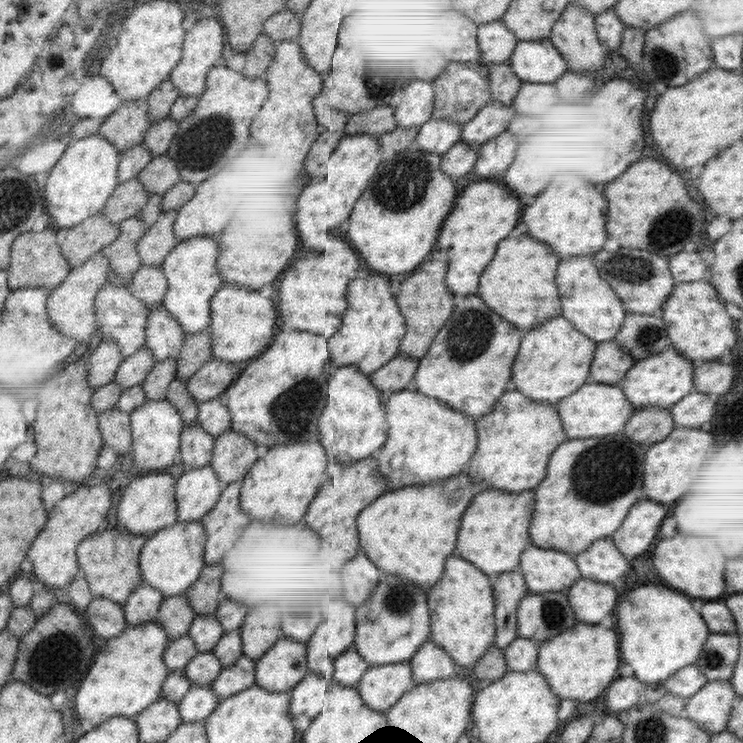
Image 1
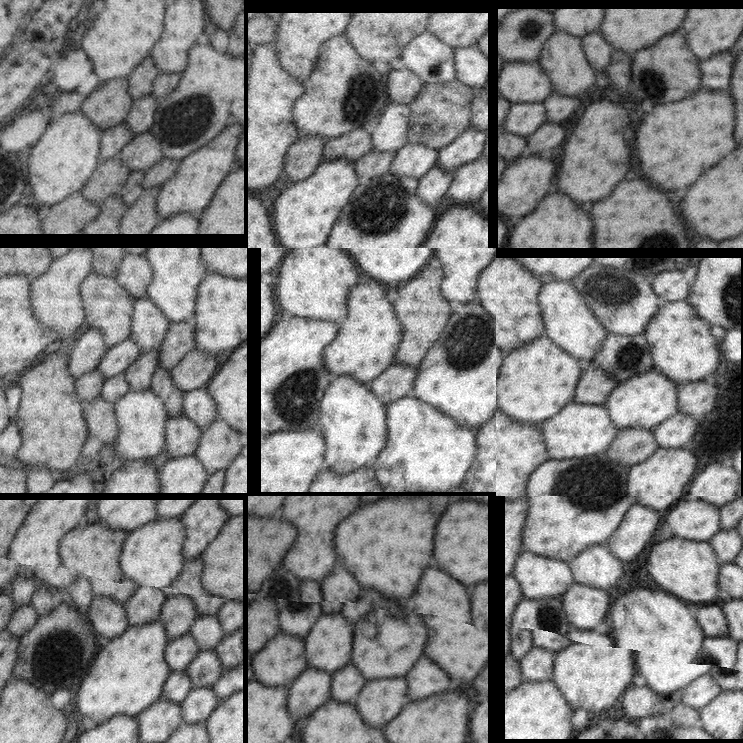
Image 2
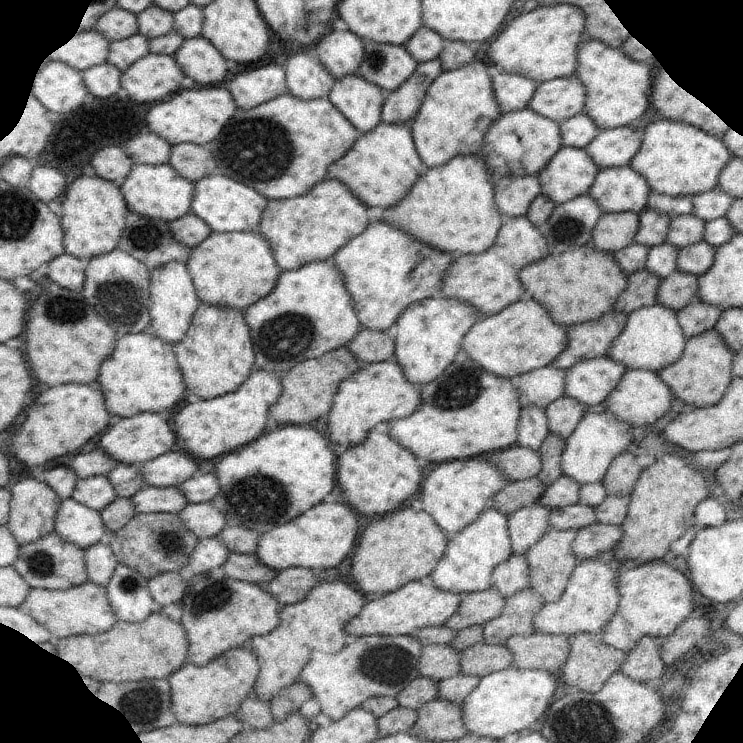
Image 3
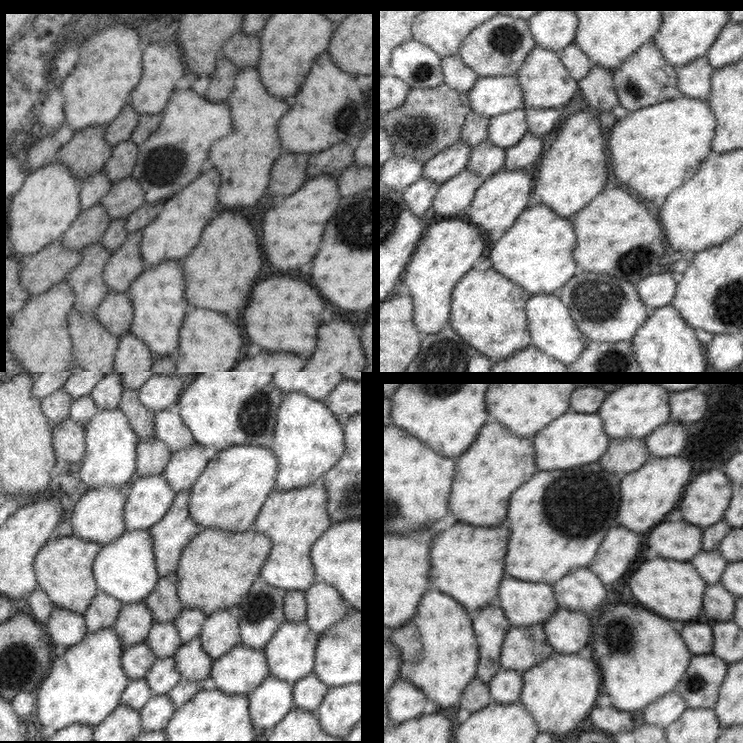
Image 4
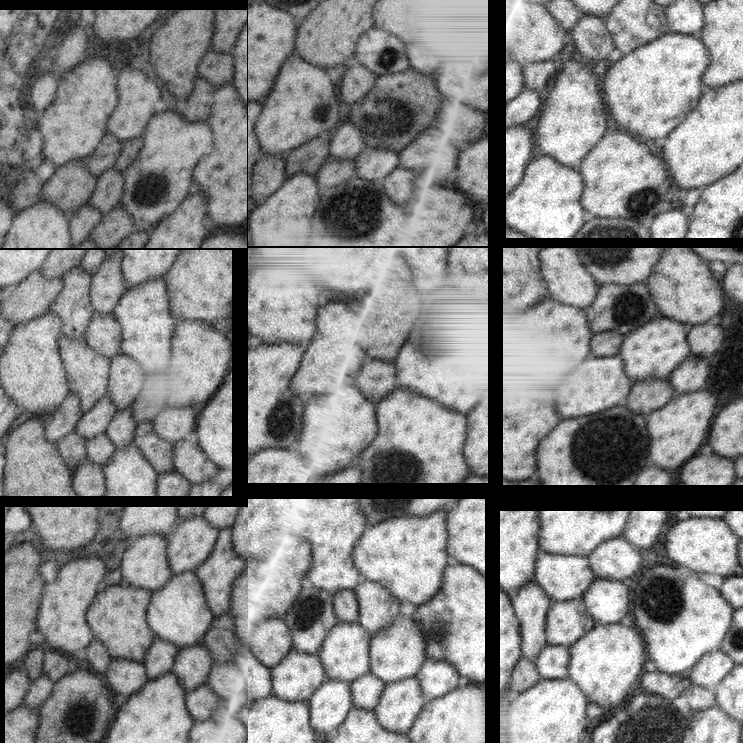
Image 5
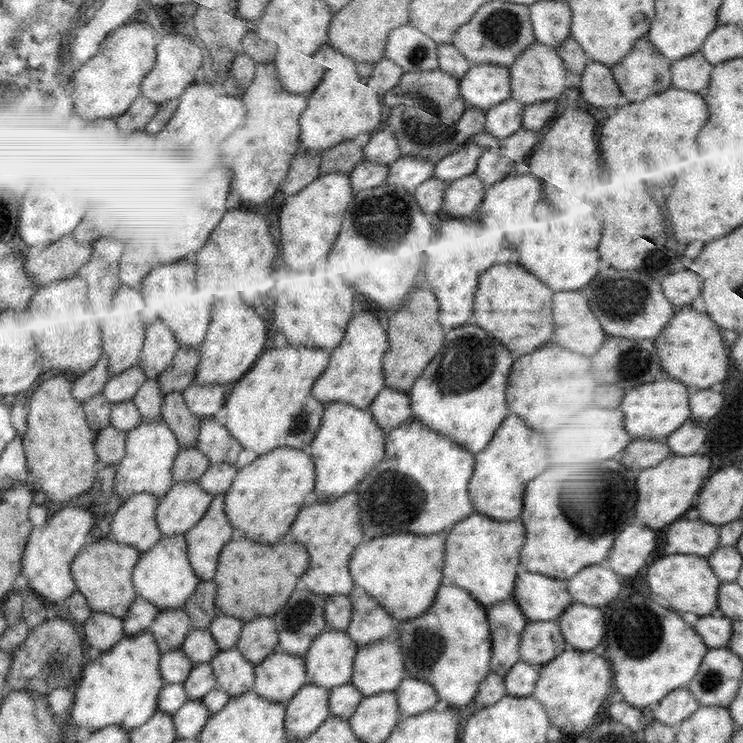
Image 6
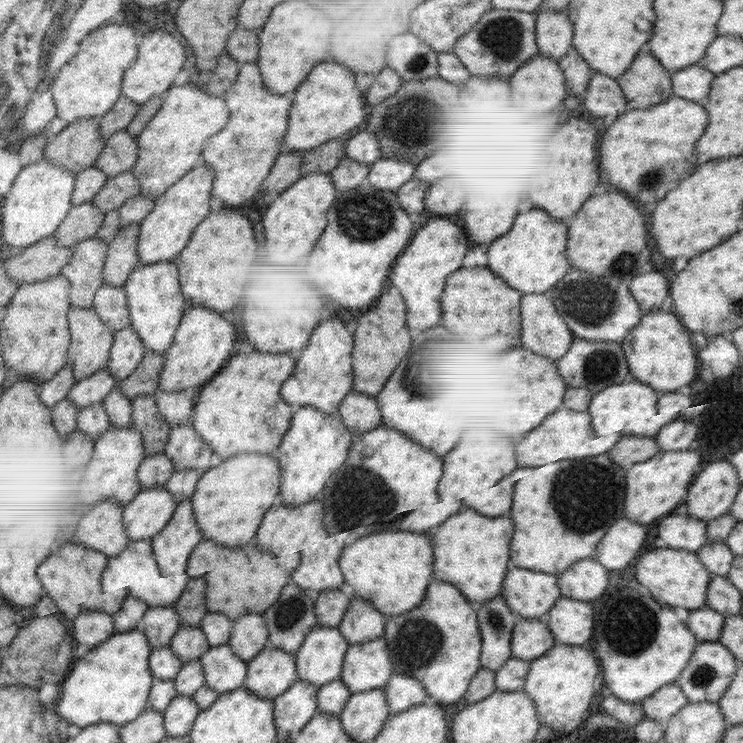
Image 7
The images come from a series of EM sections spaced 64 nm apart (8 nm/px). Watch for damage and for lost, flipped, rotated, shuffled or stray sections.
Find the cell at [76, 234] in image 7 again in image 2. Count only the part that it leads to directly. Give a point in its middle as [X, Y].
[107, 178]

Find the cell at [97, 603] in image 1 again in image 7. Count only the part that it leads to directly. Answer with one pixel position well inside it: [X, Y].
[91, 628]

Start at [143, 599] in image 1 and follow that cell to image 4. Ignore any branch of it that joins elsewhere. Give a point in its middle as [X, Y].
[102, 611]

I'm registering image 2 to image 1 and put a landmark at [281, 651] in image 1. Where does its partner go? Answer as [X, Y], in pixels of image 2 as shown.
[284, 641]

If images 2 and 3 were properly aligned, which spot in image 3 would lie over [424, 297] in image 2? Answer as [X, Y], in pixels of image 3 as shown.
[292, 399]

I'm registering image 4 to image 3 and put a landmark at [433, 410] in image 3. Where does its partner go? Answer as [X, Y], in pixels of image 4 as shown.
[265, 378]

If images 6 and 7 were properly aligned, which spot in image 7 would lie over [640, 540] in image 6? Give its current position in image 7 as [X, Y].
[634, 533]

